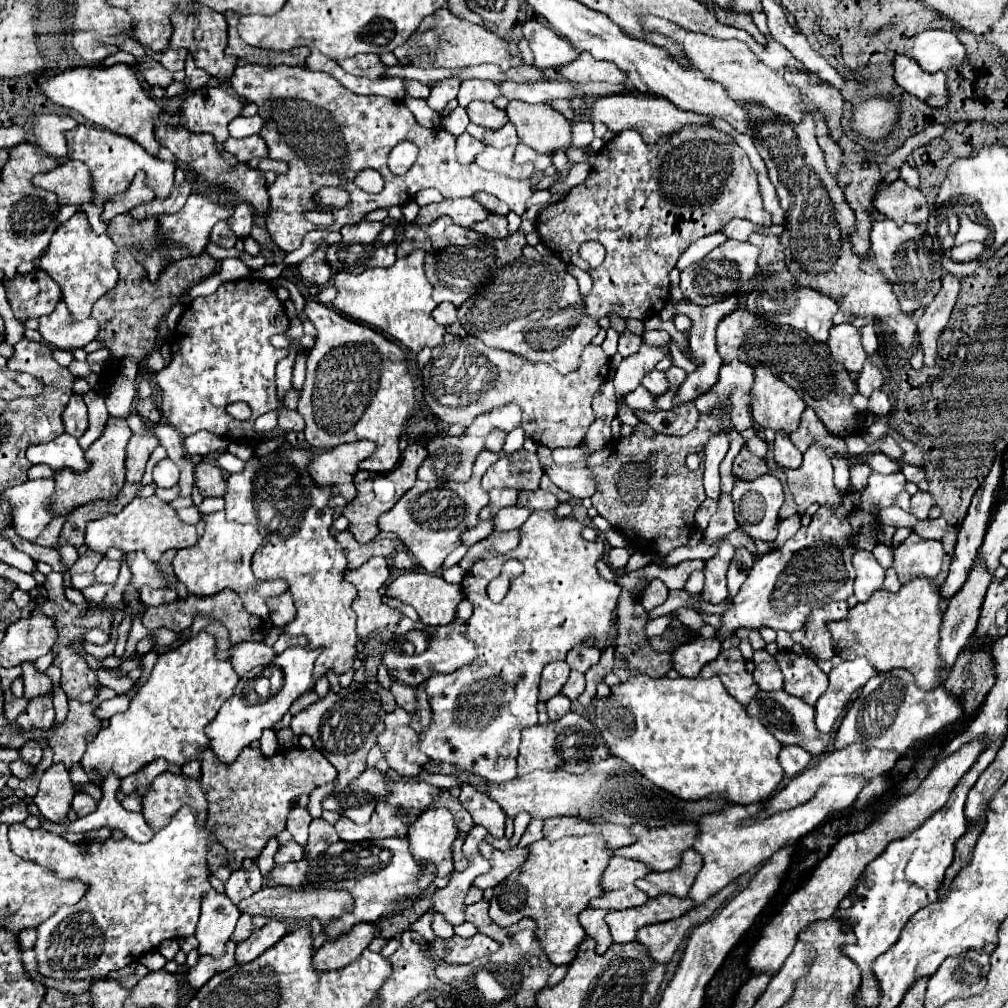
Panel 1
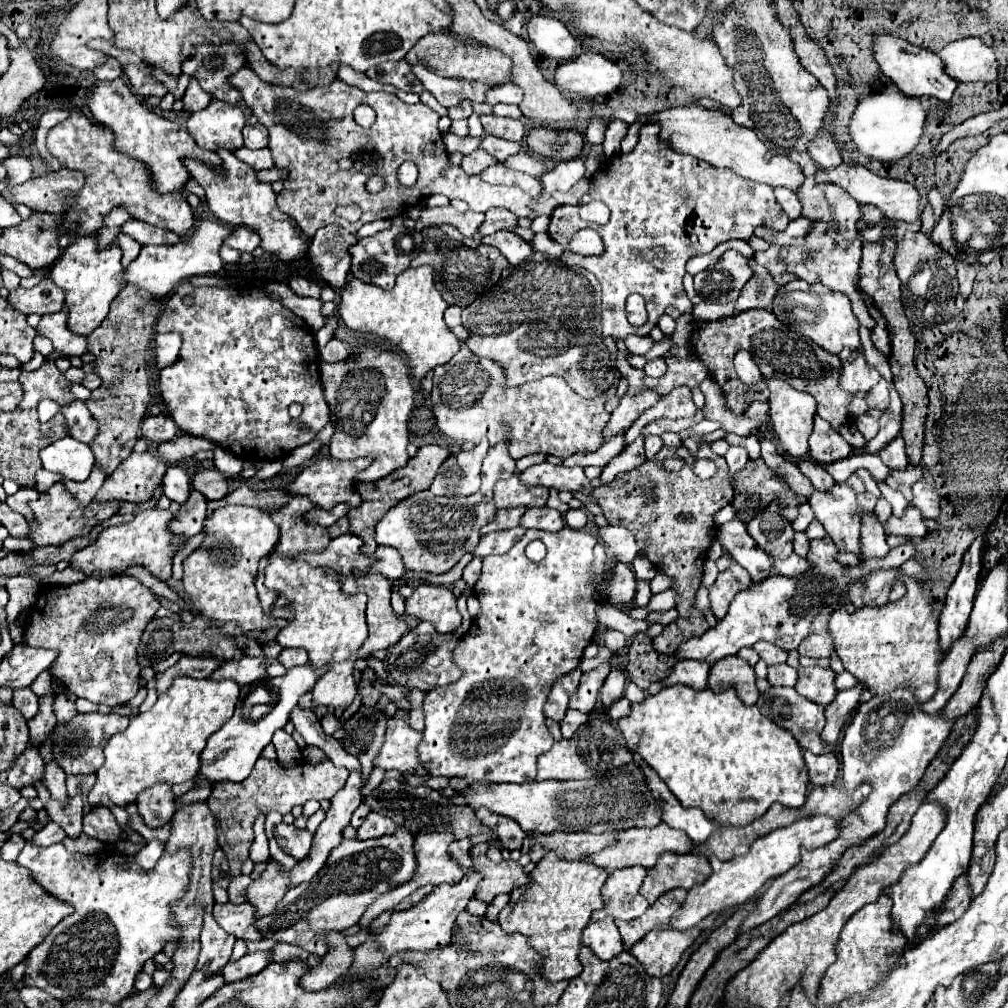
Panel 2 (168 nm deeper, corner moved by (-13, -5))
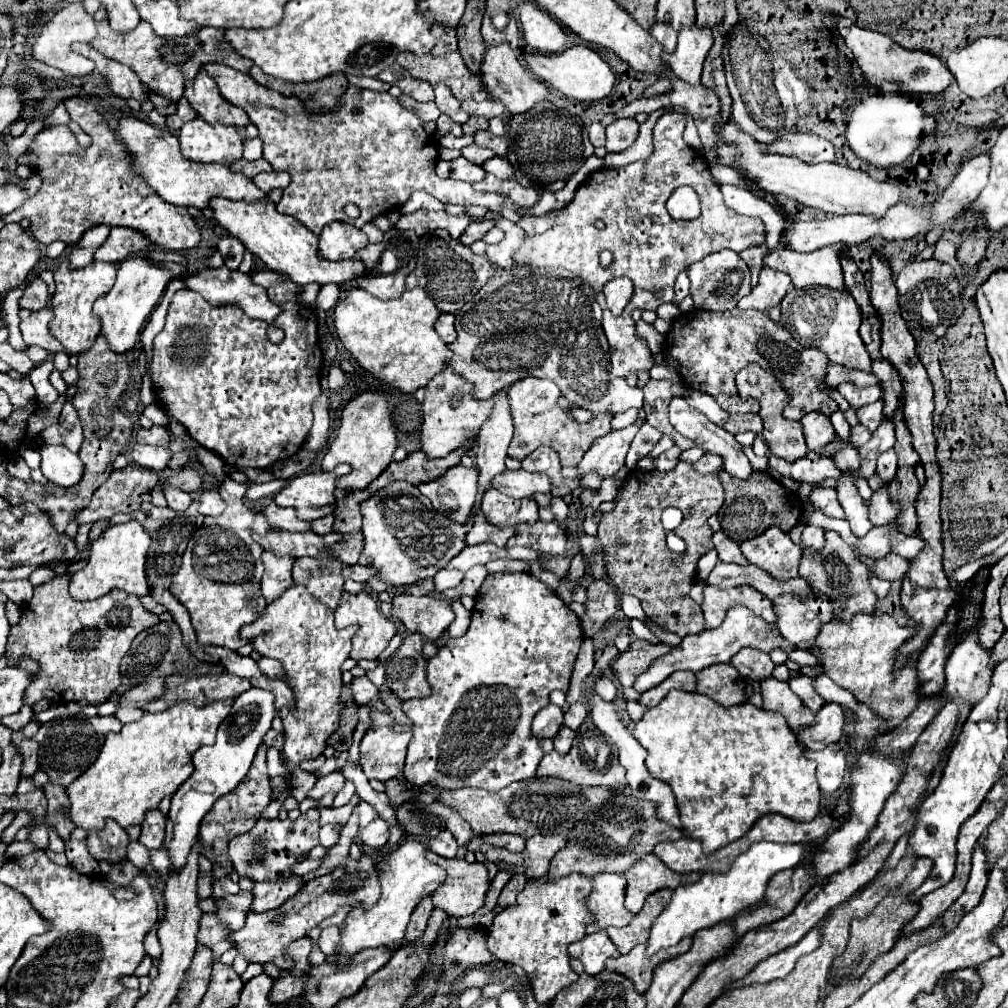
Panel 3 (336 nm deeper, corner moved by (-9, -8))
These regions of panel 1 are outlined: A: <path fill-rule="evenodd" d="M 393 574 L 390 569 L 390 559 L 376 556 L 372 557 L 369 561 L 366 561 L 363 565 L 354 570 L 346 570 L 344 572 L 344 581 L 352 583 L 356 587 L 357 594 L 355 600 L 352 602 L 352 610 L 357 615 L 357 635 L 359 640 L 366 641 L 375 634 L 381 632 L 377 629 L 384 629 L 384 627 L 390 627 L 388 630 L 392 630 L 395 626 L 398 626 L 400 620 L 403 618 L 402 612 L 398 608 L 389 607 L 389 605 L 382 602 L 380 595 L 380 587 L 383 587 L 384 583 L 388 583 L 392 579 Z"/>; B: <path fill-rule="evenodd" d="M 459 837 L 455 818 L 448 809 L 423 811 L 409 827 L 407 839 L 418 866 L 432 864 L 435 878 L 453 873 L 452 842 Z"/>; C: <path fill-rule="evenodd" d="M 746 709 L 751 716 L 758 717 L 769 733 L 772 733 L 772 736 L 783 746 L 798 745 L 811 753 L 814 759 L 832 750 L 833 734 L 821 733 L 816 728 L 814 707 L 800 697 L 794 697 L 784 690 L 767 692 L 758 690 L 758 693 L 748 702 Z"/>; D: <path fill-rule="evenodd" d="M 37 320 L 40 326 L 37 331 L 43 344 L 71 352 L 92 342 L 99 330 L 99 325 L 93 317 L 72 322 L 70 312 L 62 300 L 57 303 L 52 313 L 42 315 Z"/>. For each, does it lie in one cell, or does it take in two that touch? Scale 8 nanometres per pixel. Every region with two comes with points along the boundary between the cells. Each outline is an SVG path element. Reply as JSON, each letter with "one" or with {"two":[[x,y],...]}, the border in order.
{"A":"one","B":"one","C":"one","D":"one"}

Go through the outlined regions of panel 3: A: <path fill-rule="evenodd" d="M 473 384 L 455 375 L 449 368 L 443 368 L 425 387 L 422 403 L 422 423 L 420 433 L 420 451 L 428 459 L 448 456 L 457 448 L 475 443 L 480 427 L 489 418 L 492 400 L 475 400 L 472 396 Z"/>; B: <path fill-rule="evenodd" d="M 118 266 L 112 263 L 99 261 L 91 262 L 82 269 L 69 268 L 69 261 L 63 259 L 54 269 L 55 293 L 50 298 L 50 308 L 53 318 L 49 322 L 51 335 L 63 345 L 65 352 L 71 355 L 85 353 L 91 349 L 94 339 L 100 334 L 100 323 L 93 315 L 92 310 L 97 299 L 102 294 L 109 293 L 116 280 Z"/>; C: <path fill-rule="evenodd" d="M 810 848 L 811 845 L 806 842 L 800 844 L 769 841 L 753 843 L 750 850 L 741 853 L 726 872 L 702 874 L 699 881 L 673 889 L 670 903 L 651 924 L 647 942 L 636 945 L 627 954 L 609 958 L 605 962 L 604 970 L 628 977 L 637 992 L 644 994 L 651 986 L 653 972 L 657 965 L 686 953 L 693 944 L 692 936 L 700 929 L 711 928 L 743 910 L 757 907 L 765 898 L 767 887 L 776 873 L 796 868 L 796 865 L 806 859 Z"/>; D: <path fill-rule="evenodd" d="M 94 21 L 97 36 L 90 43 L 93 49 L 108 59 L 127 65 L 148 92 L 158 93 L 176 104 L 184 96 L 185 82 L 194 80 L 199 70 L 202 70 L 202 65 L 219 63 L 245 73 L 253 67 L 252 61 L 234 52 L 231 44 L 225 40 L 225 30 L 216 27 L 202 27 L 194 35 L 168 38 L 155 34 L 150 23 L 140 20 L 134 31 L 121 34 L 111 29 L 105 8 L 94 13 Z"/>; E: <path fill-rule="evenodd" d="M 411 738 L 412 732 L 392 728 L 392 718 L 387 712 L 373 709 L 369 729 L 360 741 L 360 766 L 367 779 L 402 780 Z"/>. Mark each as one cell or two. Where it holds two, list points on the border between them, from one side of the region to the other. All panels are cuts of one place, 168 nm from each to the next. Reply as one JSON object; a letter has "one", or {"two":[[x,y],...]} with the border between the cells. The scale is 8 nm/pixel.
{"A":"one","B":"one","C":{"two":[[691,937],[686,936],[676,944],[661,949],[650,957],[645,954],[645,943]]},"D":"one","E":"one"}

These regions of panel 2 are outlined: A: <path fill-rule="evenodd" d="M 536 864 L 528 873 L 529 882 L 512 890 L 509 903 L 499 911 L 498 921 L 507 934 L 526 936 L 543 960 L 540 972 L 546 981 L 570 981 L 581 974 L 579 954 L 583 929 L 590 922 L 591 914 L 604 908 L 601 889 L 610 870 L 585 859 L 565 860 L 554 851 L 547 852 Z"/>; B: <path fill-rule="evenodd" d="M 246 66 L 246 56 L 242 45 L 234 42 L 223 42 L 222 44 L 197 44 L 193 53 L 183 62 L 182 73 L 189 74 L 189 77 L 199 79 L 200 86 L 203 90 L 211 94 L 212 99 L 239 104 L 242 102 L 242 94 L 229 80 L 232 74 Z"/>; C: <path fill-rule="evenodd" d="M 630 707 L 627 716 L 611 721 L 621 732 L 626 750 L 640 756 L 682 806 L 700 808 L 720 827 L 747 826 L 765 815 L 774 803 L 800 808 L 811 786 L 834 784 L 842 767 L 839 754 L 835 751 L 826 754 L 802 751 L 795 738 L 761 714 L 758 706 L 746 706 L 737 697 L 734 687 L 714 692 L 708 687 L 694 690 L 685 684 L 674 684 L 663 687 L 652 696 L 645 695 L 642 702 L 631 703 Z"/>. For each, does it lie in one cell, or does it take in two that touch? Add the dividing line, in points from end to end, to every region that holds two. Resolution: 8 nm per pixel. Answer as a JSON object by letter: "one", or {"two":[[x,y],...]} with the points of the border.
{"A":"one","B":"one","C":{"two":[[802,751],[808,782],[811,785]]}}

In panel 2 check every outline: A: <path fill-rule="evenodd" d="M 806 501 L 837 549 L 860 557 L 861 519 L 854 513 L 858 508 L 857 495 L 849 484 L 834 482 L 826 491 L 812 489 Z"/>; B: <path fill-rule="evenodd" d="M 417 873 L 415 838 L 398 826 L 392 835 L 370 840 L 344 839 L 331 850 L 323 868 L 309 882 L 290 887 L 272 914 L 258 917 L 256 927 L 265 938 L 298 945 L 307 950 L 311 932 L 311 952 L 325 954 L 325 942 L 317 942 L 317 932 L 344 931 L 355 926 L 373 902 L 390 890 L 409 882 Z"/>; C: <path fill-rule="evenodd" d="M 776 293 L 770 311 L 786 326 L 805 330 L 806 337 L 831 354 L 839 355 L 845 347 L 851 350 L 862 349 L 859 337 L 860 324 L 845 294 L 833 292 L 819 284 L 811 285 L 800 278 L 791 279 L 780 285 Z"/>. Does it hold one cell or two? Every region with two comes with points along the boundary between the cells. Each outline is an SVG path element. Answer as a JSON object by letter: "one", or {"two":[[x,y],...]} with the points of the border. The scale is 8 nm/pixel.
{"A":"one","B":"one","C":"one"}

